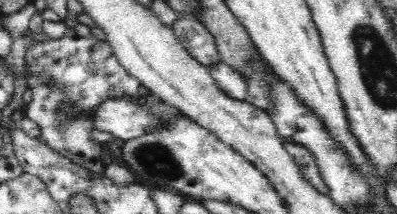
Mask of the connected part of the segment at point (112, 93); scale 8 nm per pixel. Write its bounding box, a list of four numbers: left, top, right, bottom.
[25,24,140,175]

